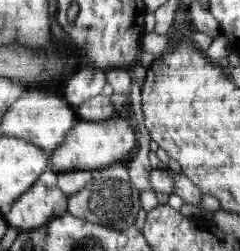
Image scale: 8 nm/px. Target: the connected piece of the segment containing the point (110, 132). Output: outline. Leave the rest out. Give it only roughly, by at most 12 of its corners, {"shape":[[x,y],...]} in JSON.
{"shape":[[78,118],[50,154],[56,174],[129,160],[126,119]]}

